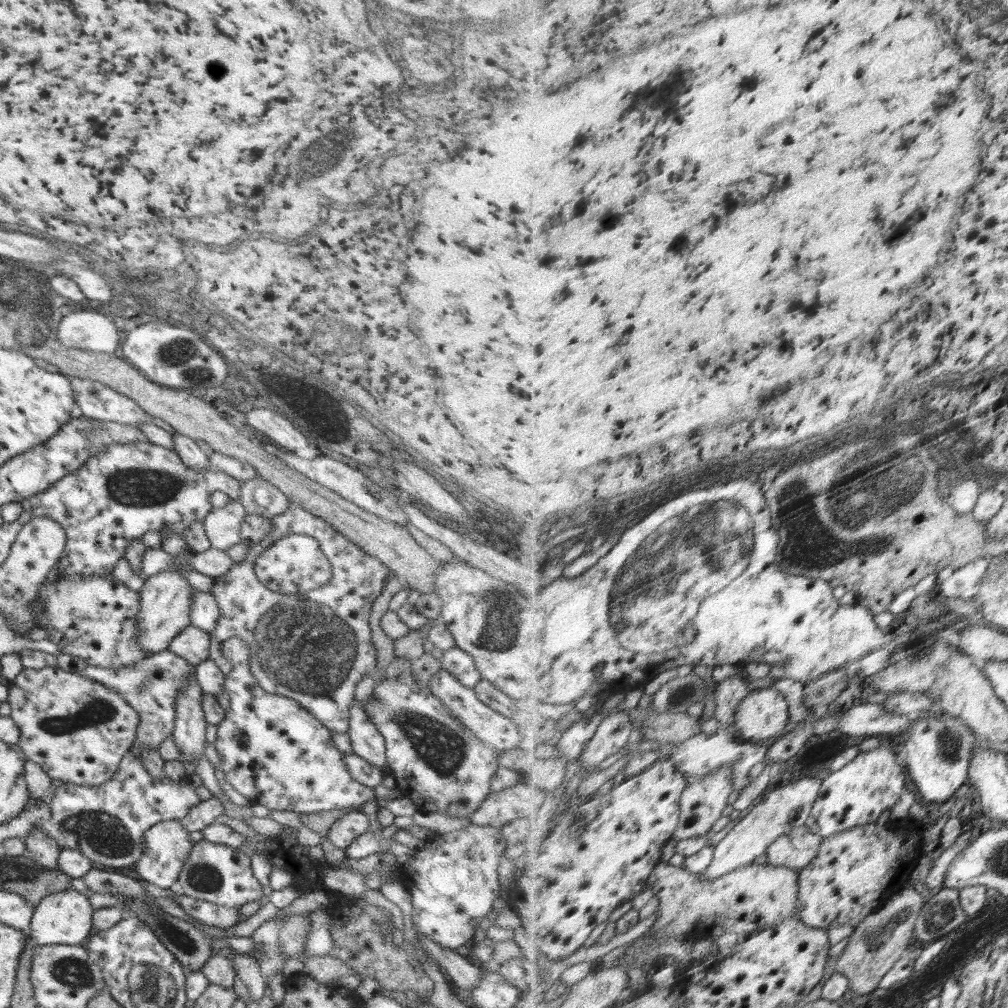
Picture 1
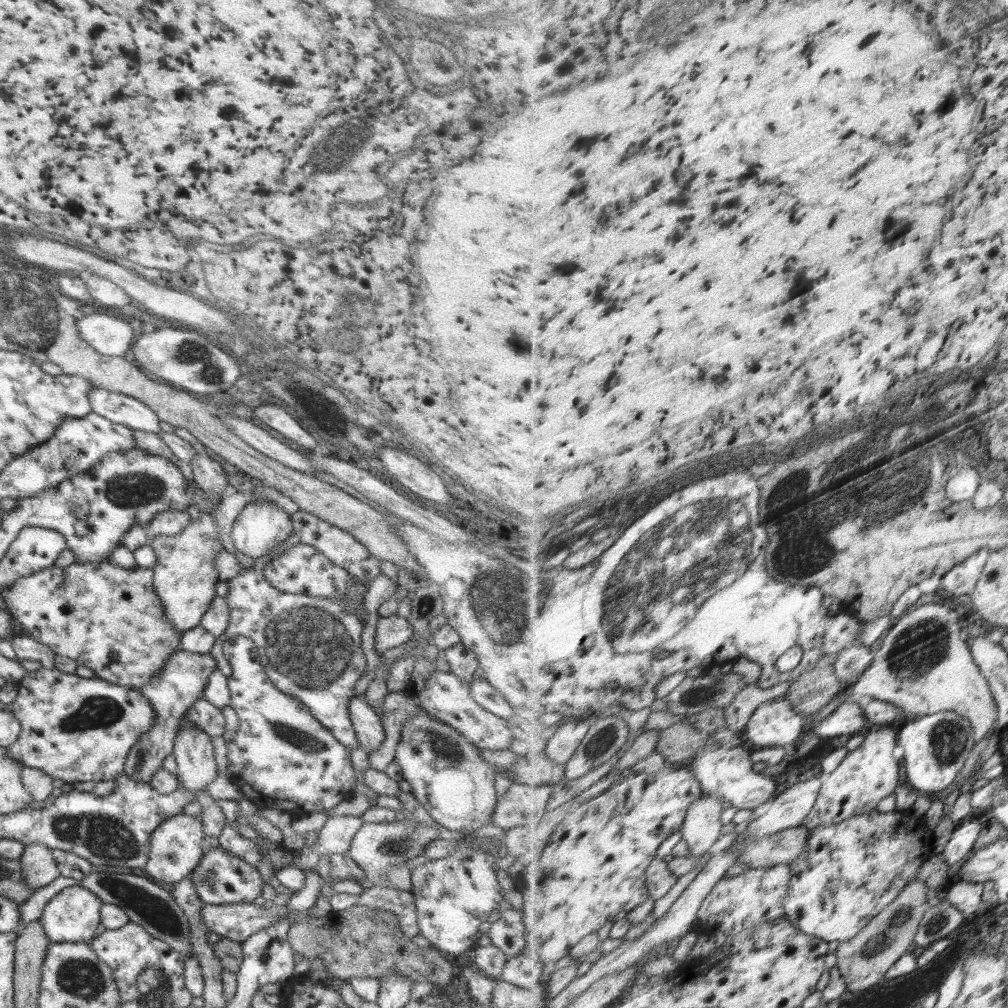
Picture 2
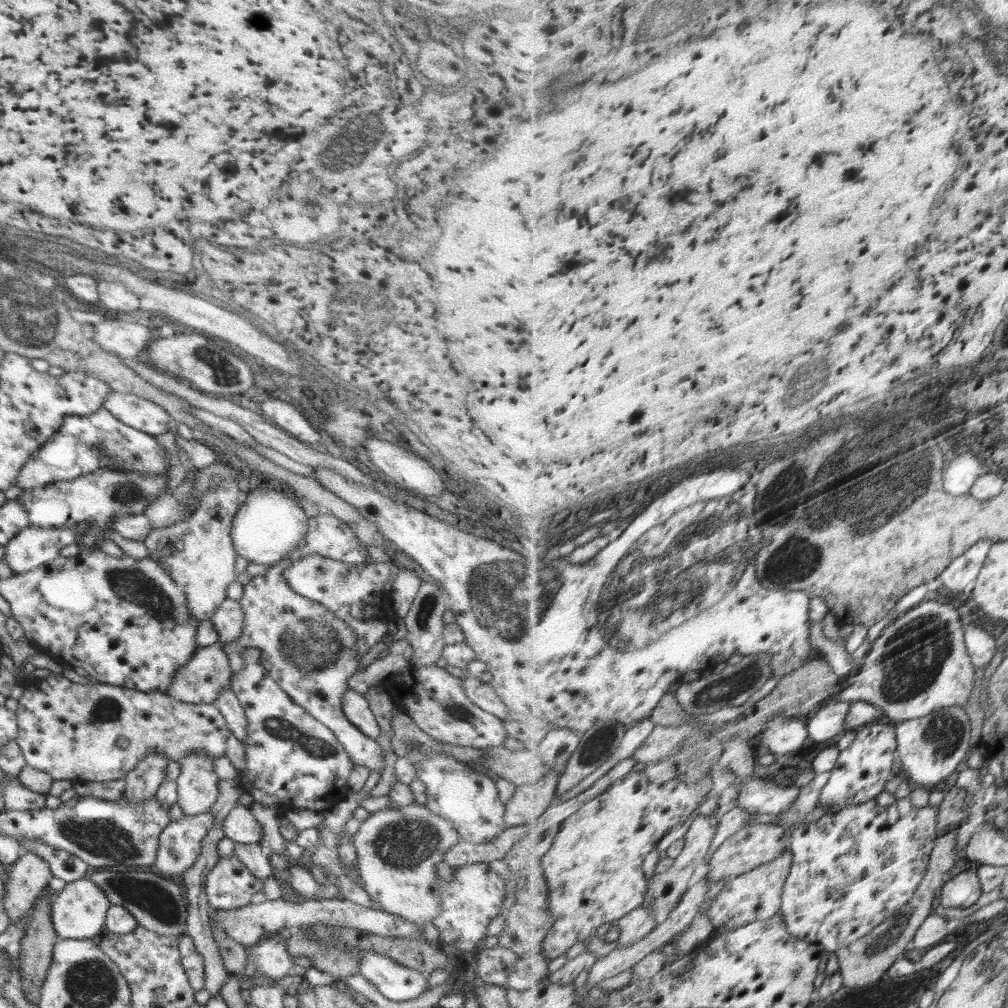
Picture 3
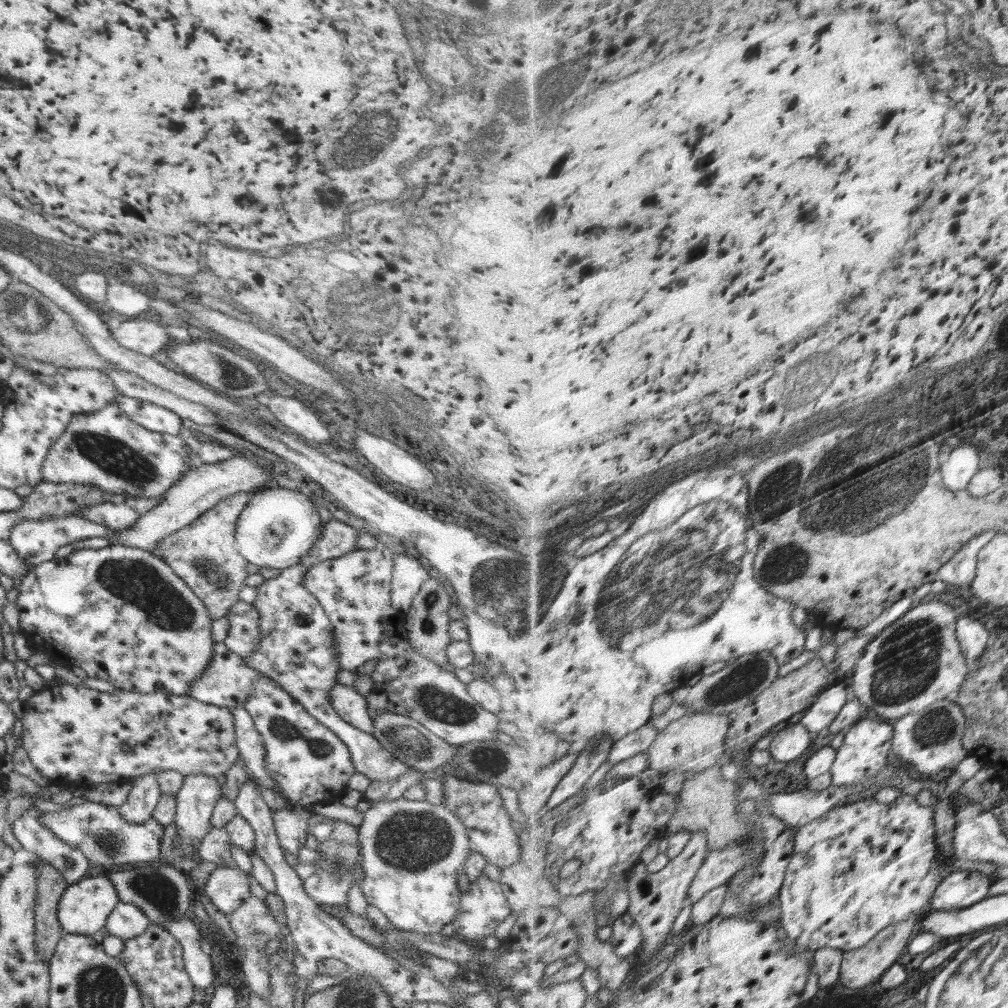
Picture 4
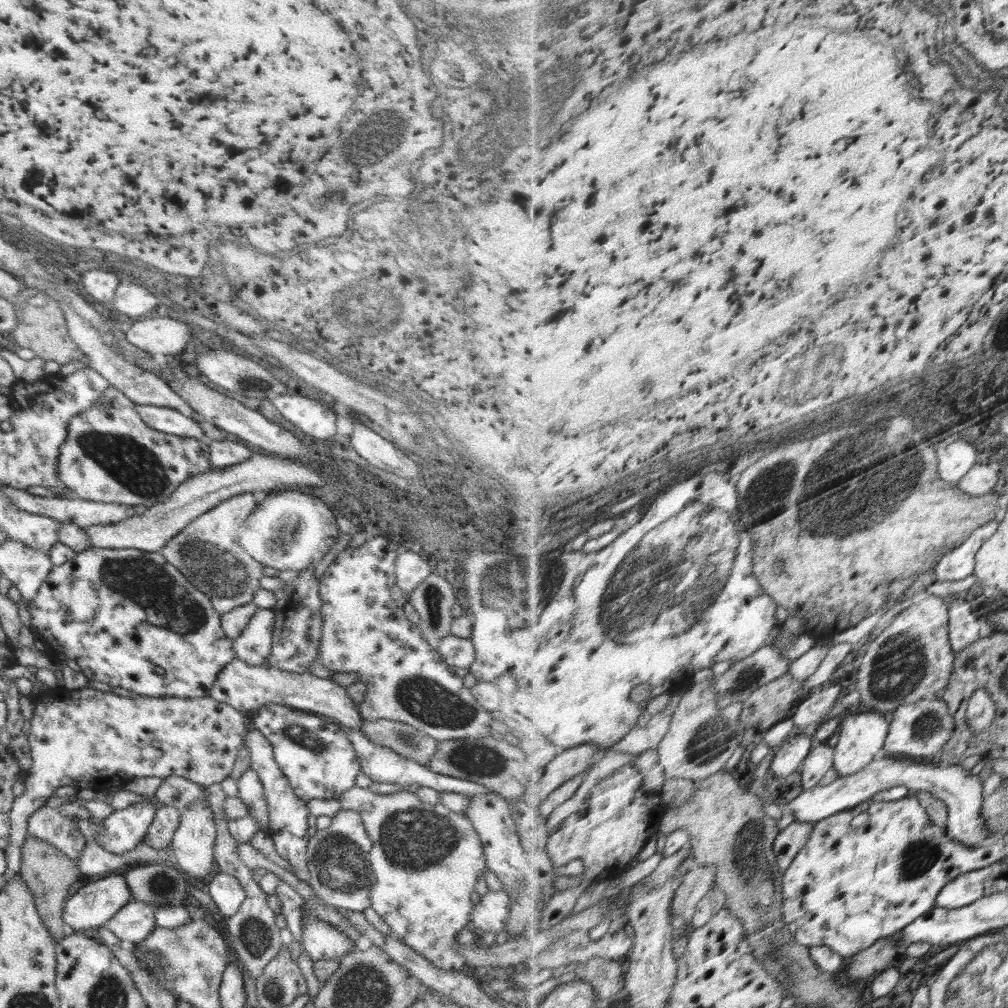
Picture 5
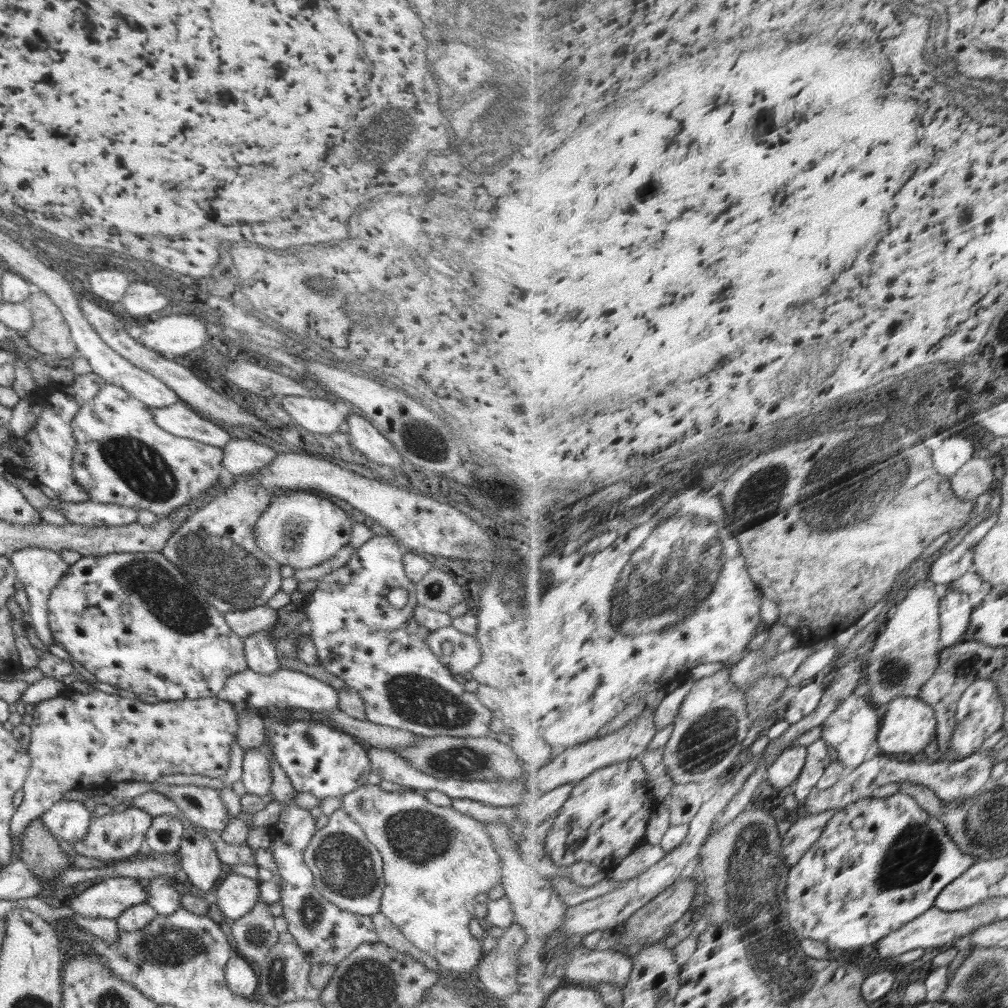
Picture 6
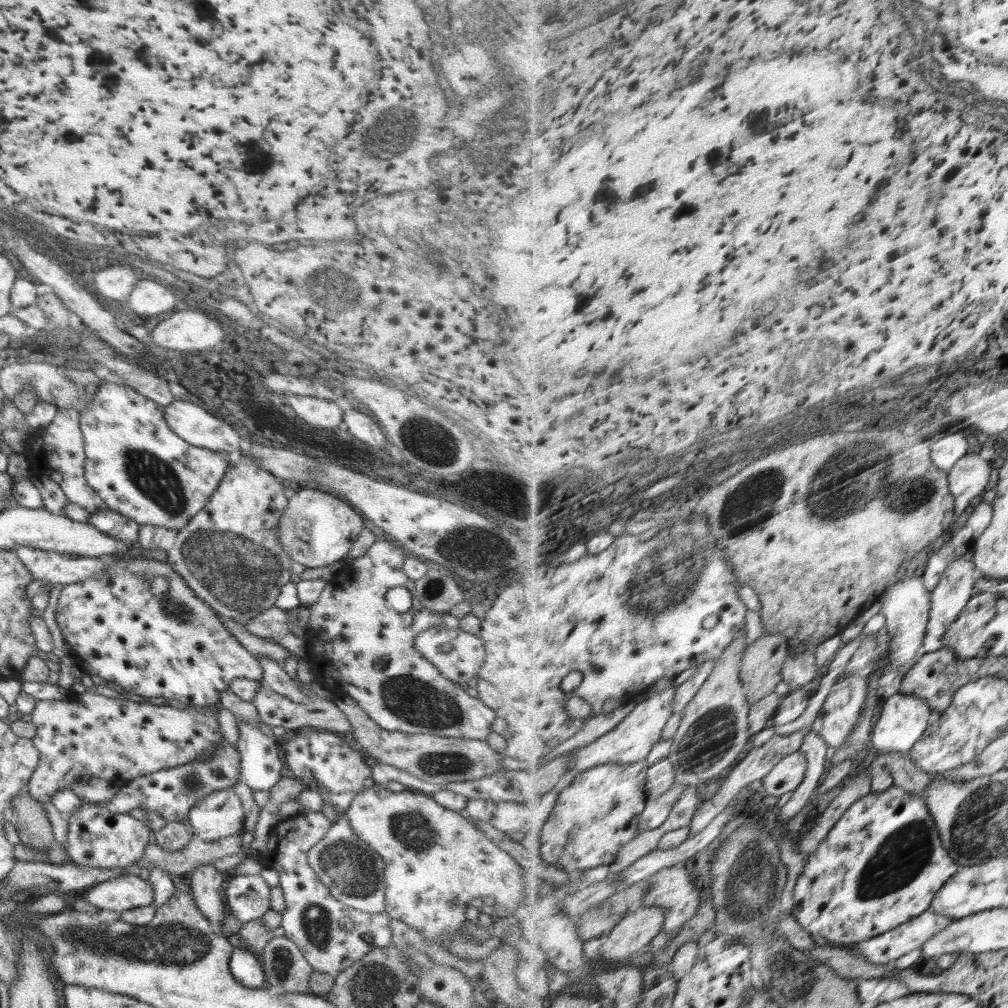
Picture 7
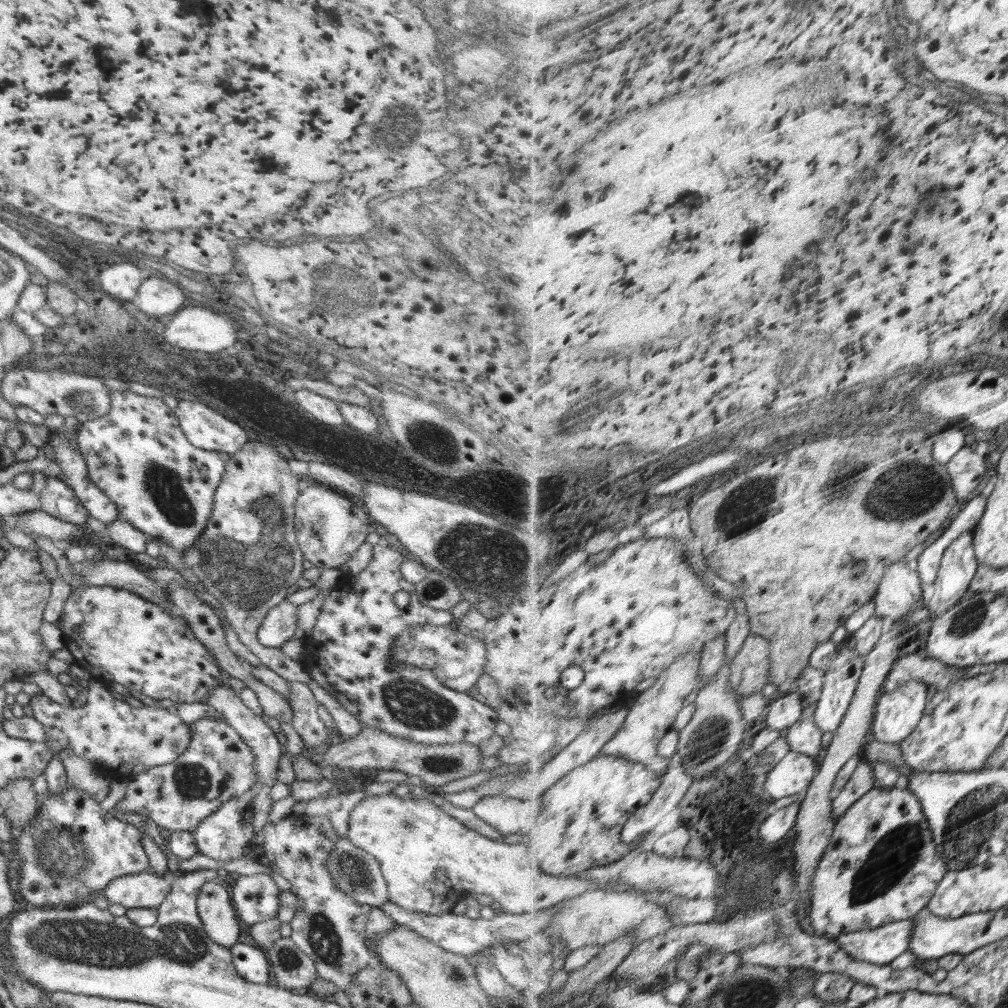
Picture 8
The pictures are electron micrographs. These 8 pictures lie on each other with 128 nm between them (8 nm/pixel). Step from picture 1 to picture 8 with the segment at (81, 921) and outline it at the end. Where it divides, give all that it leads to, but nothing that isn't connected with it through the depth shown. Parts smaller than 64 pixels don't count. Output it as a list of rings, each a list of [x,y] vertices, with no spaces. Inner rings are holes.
[[[135,873],[110,881],[103,894],[110,904],[131,908],[159,908],[171,887],[171,877]]]

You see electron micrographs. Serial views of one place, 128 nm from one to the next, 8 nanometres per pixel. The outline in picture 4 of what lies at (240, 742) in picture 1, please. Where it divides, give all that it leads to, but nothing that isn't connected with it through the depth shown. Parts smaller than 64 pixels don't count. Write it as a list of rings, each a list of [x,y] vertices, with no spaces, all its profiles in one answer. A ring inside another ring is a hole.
[[[256,677],[252,683],[254,691],[244,701],[244,708],[253,719],[256,731],[262,739],[264,748],[263,764],[267,774],[275,783],[275,788],[284,799],[306,810],[317,803],[329,803],[339,800],[348,790],[350,776],[355,774],[348,748],[326,726],[319,724],[297,700],[276,684],[271,678]]]

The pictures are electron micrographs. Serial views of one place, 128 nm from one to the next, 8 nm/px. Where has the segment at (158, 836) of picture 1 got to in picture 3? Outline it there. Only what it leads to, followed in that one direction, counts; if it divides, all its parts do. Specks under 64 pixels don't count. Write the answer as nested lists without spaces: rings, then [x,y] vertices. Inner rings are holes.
[[[210,812],[170,821],[158,837],[153,869],[166,879],[182,876],[201,856],[202,841],[214,823]]]

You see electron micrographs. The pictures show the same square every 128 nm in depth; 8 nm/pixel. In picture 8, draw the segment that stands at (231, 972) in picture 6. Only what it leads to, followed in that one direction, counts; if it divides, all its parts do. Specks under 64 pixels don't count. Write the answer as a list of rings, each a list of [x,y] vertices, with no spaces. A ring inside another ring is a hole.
[[[236,942],[231,948],[232,964],[238,974],[252,984],[266,984],[273,981],[268,956],[258,946]]]

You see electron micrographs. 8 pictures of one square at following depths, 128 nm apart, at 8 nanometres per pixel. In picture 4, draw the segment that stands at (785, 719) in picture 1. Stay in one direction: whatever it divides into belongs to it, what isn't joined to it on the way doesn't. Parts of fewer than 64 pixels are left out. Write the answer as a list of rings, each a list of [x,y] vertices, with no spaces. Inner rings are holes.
[[[796,723],[794,726],[781,729],[769,748],[773,759],[779,762],[791,762],[812,749],[815,735],[804,723]]]

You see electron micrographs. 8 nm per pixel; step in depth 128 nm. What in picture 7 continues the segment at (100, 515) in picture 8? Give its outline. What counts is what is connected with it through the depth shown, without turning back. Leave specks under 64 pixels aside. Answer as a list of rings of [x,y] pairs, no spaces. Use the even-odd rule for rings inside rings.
[[[58,408],[52,422],[40,432],[40,438],[42,438],[42,452],[40,454],[33,453],[30,445],[27,450],[27,455],[33,461],[32,464],[38,464],[30,467],[32,474],[48,476],[50,480],[54,480],[62,488],[68,502],[78,504],[89,513],[94,513],[98,509],[108,509],[101,496],[98,496],[98,493],[88,486],[84,476],[85,450],[80,430],[79,412],[73,408]]]

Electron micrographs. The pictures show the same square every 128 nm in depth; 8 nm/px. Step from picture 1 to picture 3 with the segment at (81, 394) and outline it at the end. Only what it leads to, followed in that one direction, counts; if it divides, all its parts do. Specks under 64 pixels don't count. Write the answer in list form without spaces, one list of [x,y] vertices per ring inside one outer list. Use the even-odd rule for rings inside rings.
[[[110,392],[103,401],[103,408],[126,426],[150,435],[164,434],[171,420],[168,413],[154,402],[129,393]]]

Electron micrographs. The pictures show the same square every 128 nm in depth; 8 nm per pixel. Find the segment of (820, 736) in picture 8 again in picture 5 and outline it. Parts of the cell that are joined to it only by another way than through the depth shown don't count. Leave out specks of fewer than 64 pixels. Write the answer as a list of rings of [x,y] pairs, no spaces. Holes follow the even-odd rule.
[[[830,743],[822,744],[822,746],[813,749],[801,769],[805,790],[818,787],[828,772],[835,768],[835,755],[836,750]]]

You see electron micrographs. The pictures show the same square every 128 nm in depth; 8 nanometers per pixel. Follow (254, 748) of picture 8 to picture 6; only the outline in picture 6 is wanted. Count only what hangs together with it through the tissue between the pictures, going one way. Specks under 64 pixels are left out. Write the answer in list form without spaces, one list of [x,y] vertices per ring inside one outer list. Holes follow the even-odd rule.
[[[252,750],[243,754],[242,783],[248,795],[266,797],[272,783],[265,752]]]

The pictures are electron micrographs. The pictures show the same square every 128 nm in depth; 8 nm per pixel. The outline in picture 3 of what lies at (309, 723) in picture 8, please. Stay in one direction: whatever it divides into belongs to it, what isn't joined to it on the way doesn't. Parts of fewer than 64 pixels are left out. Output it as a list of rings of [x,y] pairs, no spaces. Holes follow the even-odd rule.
[[[226,597],[216,608],[210,621],[220,636],[219,644],[230,644],[230,641],[234,641],[240,635],[244,627],[242,608],[238,601]]]

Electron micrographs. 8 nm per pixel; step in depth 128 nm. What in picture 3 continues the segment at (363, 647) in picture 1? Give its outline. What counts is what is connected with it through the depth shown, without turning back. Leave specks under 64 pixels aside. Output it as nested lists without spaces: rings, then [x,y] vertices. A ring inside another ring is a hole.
[[[328,512],[308,517],[306,535],[298,541],[298,547],[277,563],[270,565],[264,575],[251,576],[250,581],[244,585],[244,593],[238,601],[243,612],[244,627],[234,641],[222,645],[222,650],[230,660],[230,670],[237,673],[244,667],[240,656],[242,649],[258,648],[262,652],[266,674],[273,678],[298,706],[334,734],[355,765],[368,768],[372,772],[381,772],[384,759],[378,742],[359,732],[342,711],[342,694],[350,690],[346,682],[360,670],[361,658],[356,655],[354,631],[324,605],[296,594],[282,578],[282,572],[290,564],[302,556],[312,554],[350,566],[371,563],[366,545],[345,522]]]

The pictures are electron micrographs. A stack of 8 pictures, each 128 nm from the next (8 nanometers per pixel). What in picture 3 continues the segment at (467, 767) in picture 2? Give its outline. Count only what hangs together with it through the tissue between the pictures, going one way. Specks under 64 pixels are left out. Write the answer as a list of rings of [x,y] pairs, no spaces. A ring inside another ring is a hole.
[[[429,754],[425,760],[413,765],[415,779],[425,787],[425,808],[448,820],[460,839],[482,844],[494,840],[506,829],[505,804],[500,801],[493,776],[483,773],[471,763],[451,759],[451,756]]]

